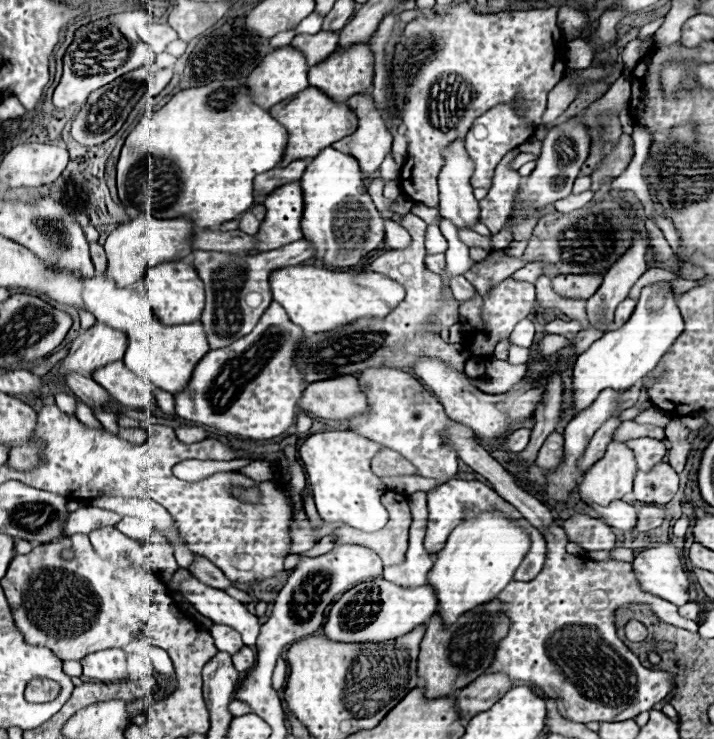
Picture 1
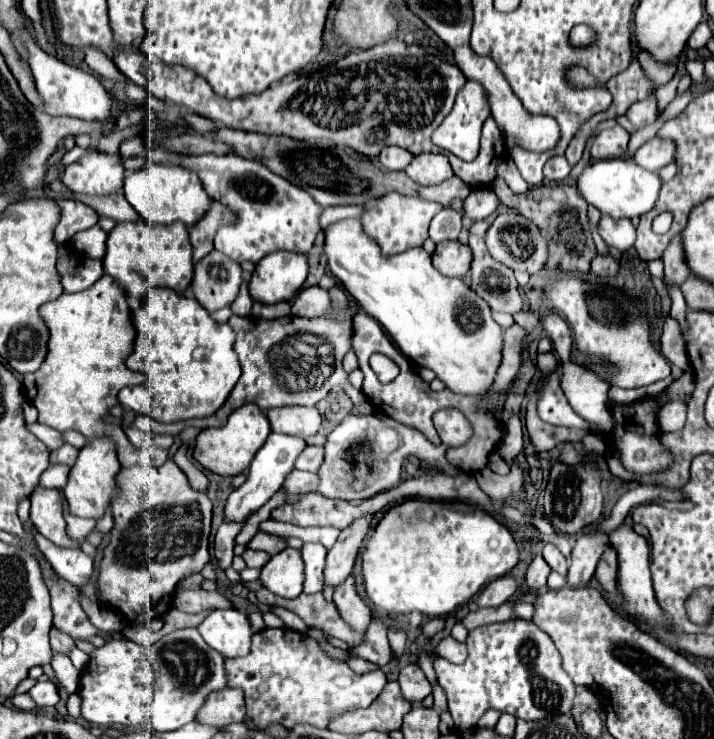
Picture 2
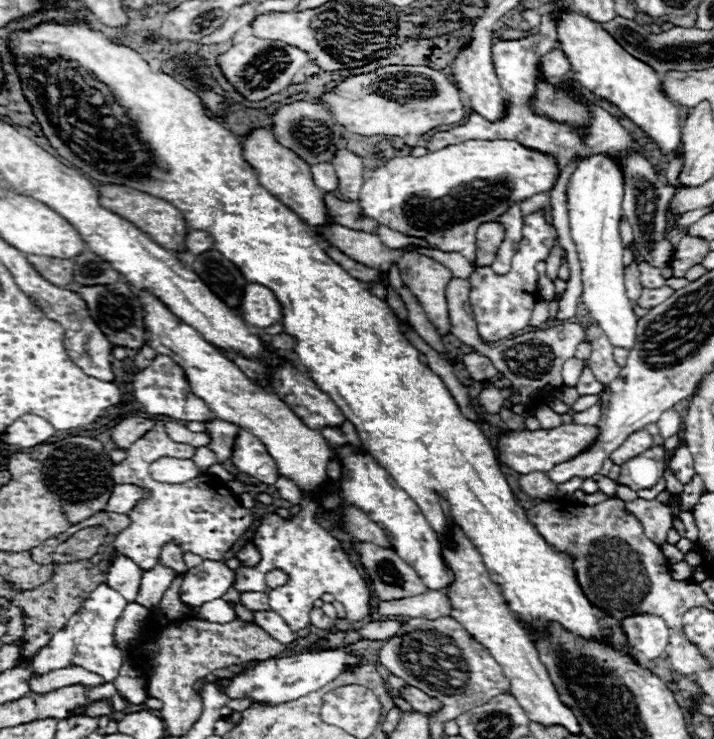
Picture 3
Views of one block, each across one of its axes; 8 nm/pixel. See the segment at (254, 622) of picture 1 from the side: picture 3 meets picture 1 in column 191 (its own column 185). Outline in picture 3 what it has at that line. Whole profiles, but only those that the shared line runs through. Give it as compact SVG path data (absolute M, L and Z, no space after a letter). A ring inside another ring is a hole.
M204 560L184 576L180 598L188 606L202 606L204 602L222 598L234 582L236 572L230 570L224 560Z

